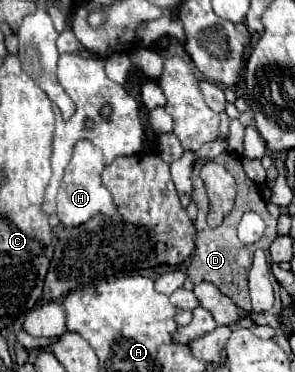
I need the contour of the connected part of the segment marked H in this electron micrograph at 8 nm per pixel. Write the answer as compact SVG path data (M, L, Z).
M79 141L75 145L73 159L69 167L65 169L65 177L61 181L59 193L57 193L57 217L65 227L79 227L93 219L95 215L107 215L113 217L117 213L117 203L113 201L111 193L103 187L99 171L103 171L103 153L89 141Z

